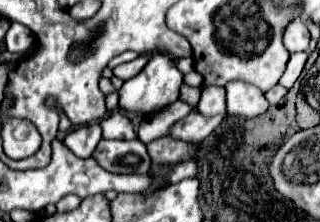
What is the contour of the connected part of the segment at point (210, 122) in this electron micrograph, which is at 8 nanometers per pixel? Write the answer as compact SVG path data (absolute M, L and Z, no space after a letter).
M193 110L189 116L185 116L173 124L173 128L169 130L169 138L183 140L183 142L201 142L221 124L221 120L223 120L223 116L207 118L207 116L199 114L197 110Z

